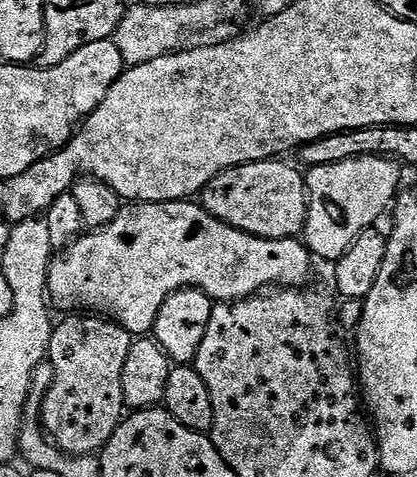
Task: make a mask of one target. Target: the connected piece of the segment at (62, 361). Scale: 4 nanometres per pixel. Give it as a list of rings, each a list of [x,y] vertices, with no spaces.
[[[69,315],[53,327],[48,364],[53,364],[49,390],[41,408],[41,425],[50,441],[71,457],[100,454],[127,413],[123,399],[123,366],[134,338],[121,325],[101,315]]]

